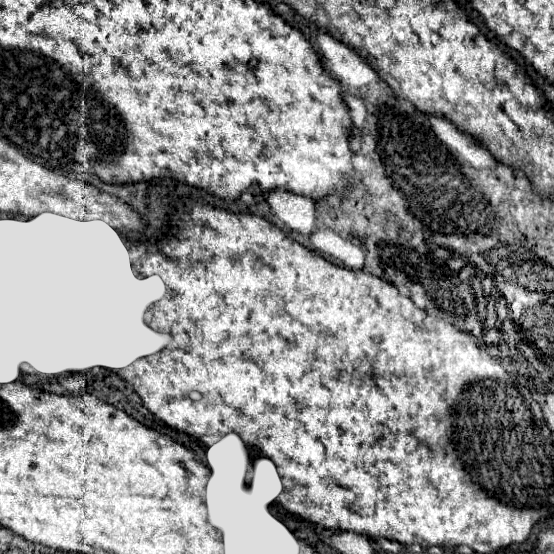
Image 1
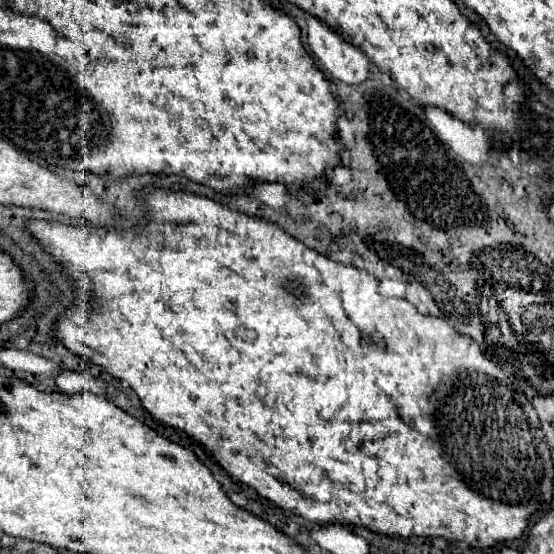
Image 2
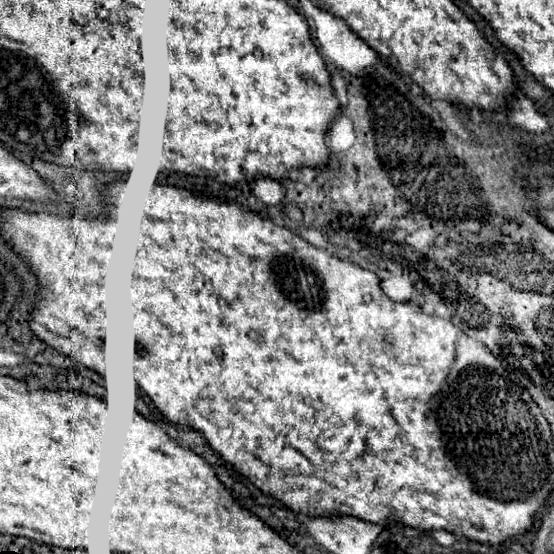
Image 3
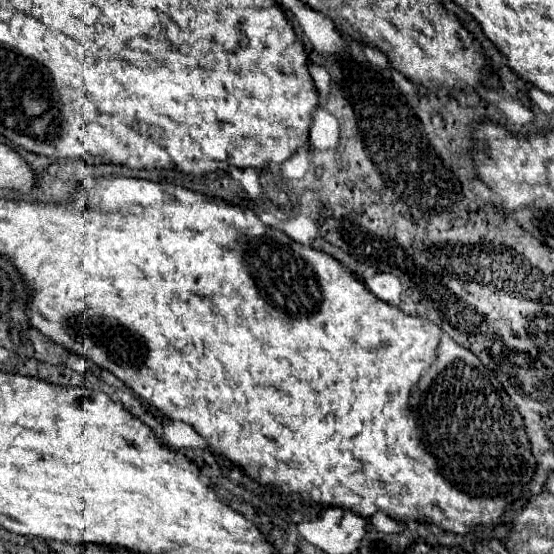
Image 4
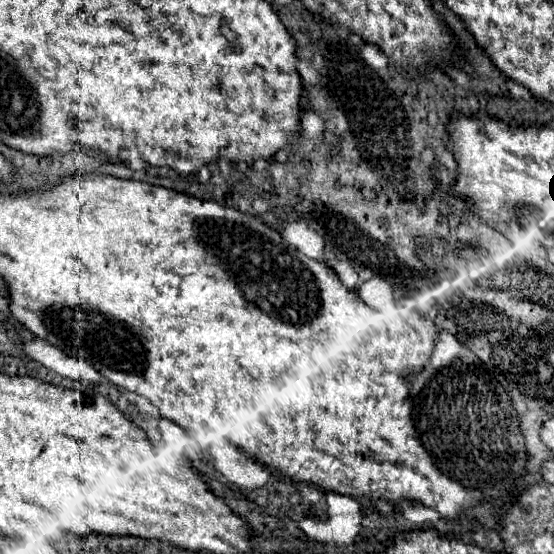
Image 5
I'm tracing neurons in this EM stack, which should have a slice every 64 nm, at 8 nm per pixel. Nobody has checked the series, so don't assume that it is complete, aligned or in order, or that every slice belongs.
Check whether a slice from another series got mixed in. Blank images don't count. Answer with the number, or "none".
none

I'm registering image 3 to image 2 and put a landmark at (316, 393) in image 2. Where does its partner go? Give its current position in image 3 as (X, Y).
(326, 394)

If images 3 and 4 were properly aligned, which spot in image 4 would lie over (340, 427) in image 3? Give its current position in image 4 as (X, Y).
(331, 426)

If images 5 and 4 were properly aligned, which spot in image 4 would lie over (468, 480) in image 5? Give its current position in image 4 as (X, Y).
(463, 483)

